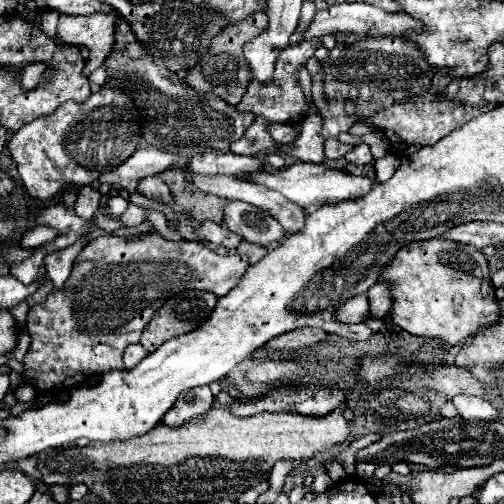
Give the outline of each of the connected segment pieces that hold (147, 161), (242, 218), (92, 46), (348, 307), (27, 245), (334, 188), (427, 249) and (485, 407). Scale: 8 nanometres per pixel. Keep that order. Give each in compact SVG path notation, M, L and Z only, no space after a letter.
M140 147L130 159L126 159L120 167L112 169L112 173L104 173L100 177L100 183L110 185L122 185L124 191L130 195L136 191L136 181L140 181L146 175L158 175L168 167L174 167L180 163L180 155L168 153L156 147Z
M228 201L224 207L224 221L230 231L242 235L250 243L272 247L284 237L274 217L244 201Z
M92 13L86 17L78 15L60 15L58 21L58 39L68 45L84 45L90 51L90 61L106 61L116 43L116 13Z
M360 295L360 297L352 297L352 301L346 301L340 307L340 313L336 313L336 321L340 321L340 323L358 323L358 321L366 321L368 315L370 315L368 297Z
M38 225L38 227L34 227L22 235L20 247L22 249L34 249L34 247L40 247L40 245L52 241L54 237L56 237L56 229L52 229L48 225Z
M296 161L288 169L254 173L252 177L240 177L240 179L250 179L254 183L260 183L260 185L266 185L270 189L276 189L288 201L292 201L292 203L296 203L296 205L300 205L304 209L310 209L310 207L316 207L316 205L324 205L324 203L338 203L338 201L358 199L358 197L364 197L376 185L376 181L372 181L368 177L350 175L344 169L330 169L324 163L316 165L316 163L304 163L304 161Z
M438 237L410 245L408 249L400 249L400 253L396 253L392 269L384 273L382 279L392 285L394 323L416 337L462 345L482 327L490 327L500 319L488 261L484 253L472 245L438 241Z
M457 395L452 399L452 403L458 411L460 417L464 417L466 421L495 421L498 419L498 412L494 405L489 401L480 397L469 395Z

